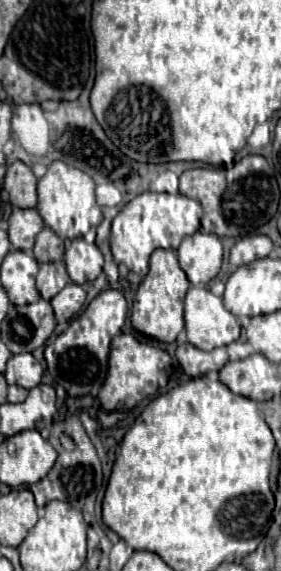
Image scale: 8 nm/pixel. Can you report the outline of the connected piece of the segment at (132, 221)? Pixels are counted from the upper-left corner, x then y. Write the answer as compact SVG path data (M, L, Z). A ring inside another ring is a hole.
M143 192L123 206L113 218L111 252L117 264L125 264L131 272L145 276L149 272L149 256L157 248L177 250L185 236L191 236L201 226L201 204L183 194Z

